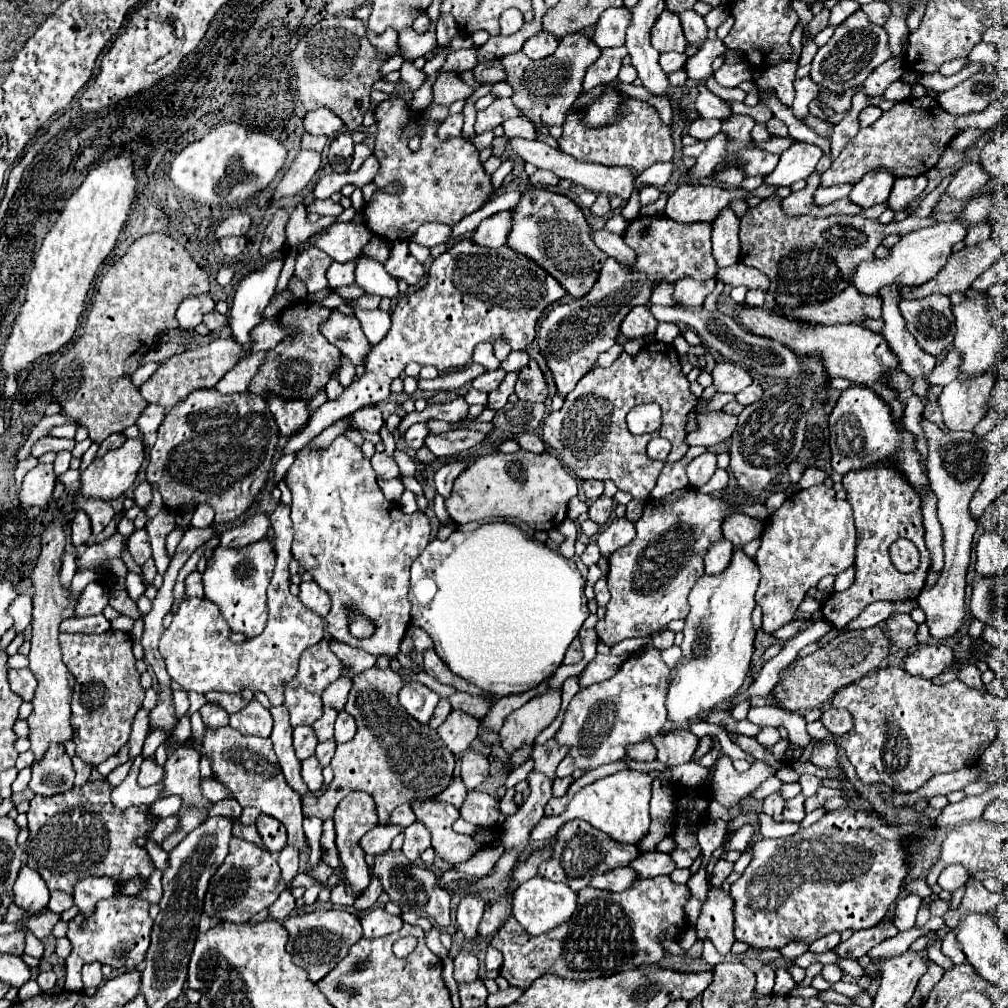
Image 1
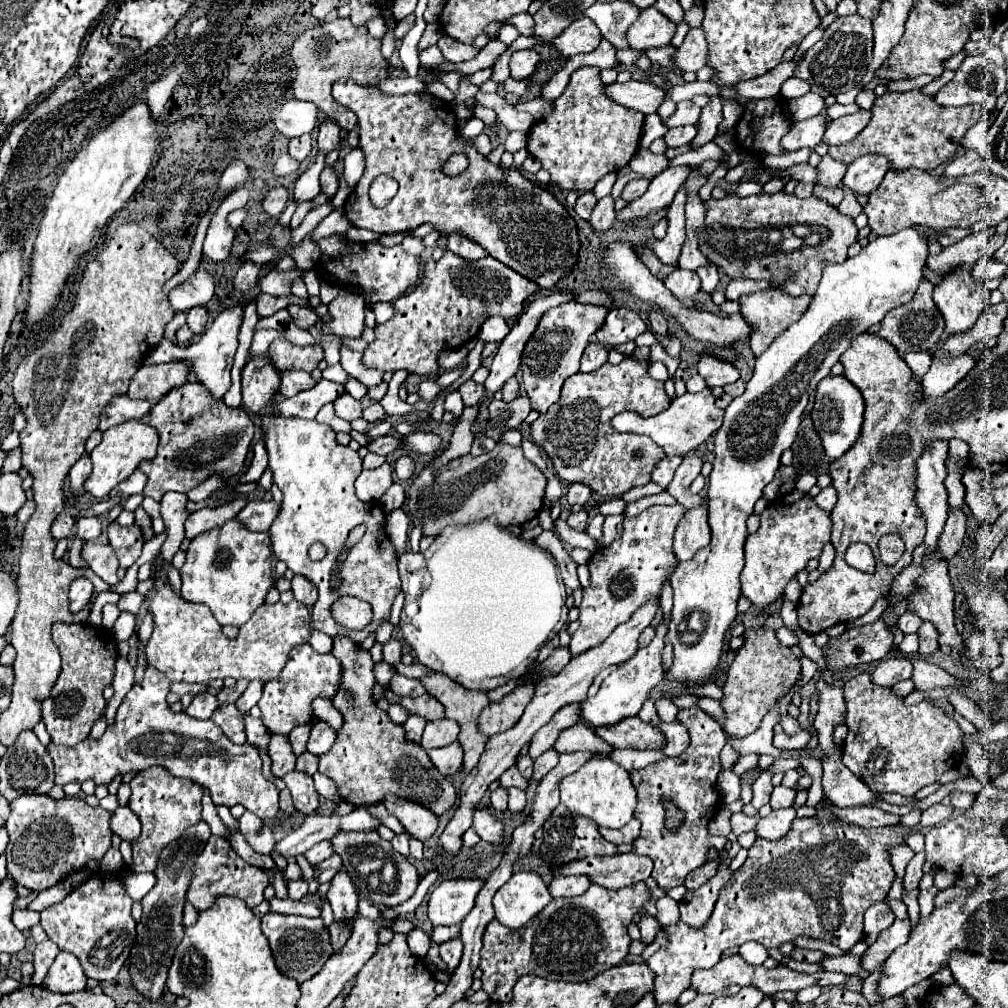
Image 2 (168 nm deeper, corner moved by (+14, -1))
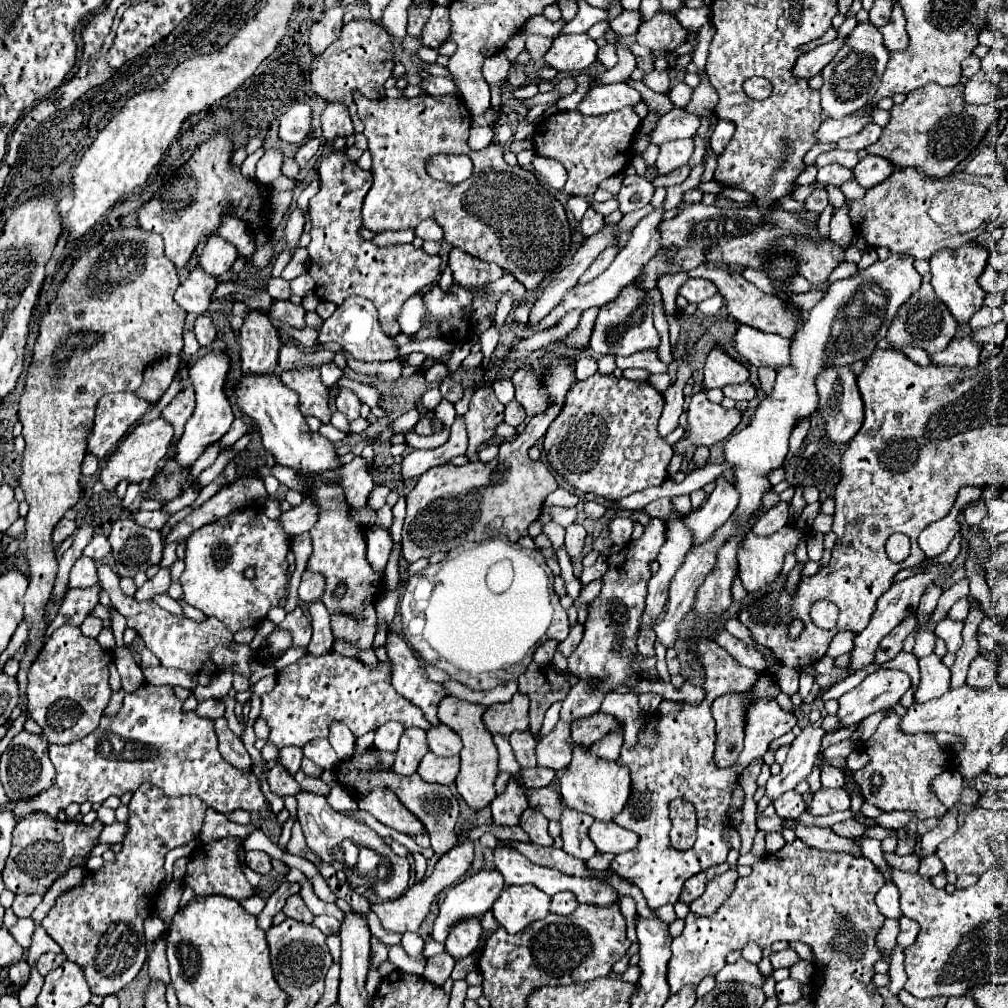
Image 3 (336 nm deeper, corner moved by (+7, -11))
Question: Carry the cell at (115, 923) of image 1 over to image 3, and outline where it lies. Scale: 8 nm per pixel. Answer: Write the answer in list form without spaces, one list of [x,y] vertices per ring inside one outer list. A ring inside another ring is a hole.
[[[141,784],[133,792],[133,798],[129,802],[129,820],[127,820],[129,832],[123,840],[123,850],[115,856],[115,862],[105,864],[97,872],[89,872],[85,876],[83,884],[67,890],[63,896],[59,896],[55,906],[43,918],[43,922],[41,922],[43,928],[61,946],[67,960],[81,966],[93,994],[97,994],[97,996],[115,994],[123,986],[127,986],[141,970],[145,956],[147,956],[143,920],[151,914],[153,898],[159,892],[159,884],[165,878],[165,870],[163,870],[165,854],[199,836],[203,820],[205,820],[205,812],[207,812],[207,804],[203,804],[203,800],[199,800],[197,796],[171,798],[171,796],[163,794],[161,788],[155,788],[155,784]]]

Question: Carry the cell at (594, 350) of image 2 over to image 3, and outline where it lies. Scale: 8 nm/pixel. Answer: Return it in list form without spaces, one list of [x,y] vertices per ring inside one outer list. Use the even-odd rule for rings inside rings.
[[[579,358],[575,362],[575,376],[577,380],[587,380],[597,372],[597,360],[595,358]]]

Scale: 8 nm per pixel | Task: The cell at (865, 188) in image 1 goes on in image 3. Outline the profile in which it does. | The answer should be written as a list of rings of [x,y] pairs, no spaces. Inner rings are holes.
[[[865,156],[853,168],[853,178],[867,190],[867,188],[887,180],[887,176],[891,176],[893,170],[895,170],[895,166],[891,166],[889,160],[879,158],[879,156]]]

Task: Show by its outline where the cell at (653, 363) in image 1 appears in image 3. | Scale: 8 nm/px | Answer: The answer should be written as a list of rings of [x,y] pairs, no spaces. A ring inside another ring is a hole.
[[[593,374],[567,392],[565,406],[543,438],[543,448],[553,470],[563,476],[573,488],[593,494],[599,500],[621,500],[651,486],[661,486],[667,480],[667,466],[673,450],[657,434],[657,424],[665,408],[663,396],[649,382],[631,382],[615,374]]]

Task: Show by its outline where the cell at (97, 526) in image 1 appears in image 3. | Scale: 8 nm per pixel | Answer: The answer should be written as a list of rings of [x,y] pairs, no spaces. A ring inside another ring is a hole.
[[[95,534],[93,540],[85,546],[83,556],[93,558],[93,560],[103,560],[109,552],[111,552],[111,546],[109,546],[109,542],[107,542],[107,536],[103,536],[103,534]]]

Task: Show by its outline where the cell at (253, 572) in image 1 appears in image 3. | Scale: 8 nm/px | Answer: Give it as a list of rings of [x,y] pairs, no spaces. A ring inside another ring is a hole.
[[[249,506],[245,510],[235,510],[223,520],[207,524],[195,530],[187,538],[187,554],[185,554],[185,570],[181,574],[183,598],[199,608],[205,616],[215,616],[221,620],[231,632],[239,632],[245,628],[255,628],[271,608],[279,604],[279,600],[287,594],[287,552],[289,538],[279,528],[277,520],[271,520],[263,514],[263,508]],[[253,568],[255,578],[245,578],[245,570]]]

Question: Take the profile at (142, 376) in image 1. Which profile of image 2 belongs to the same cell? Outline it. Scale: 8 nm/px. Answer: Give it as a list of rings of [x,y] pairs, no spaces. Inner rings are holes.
[[[238,300],[232,306],[228,306],[226,310],[222,310],[216,320],[212,322],[212,326],[200,334],[200,340],[190,342],[186,348],[178,348],[174,344],[170,344],[170,340],[162,340],[156,348],[150,350],[146,364],[160,364],[160,362],[168,362],[168,360],[180,360],[186,362],[190,372],[196,376],[196,380],[200,384],[206,386],[206,390],[212,394],[214,400],[222,400],[224,394],[230,388],[230,368],[234,362],[234,354],[238,348],[238,332],[240,332],[240,324],[242,324],[242,310],[244,310],[244,302]]]

